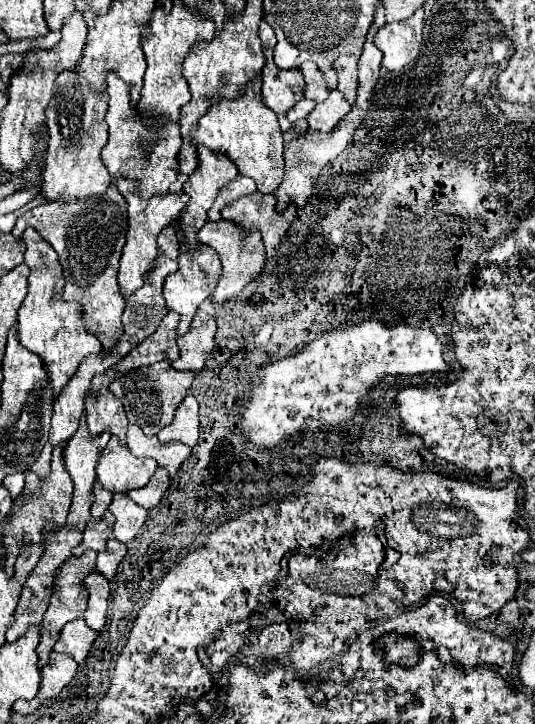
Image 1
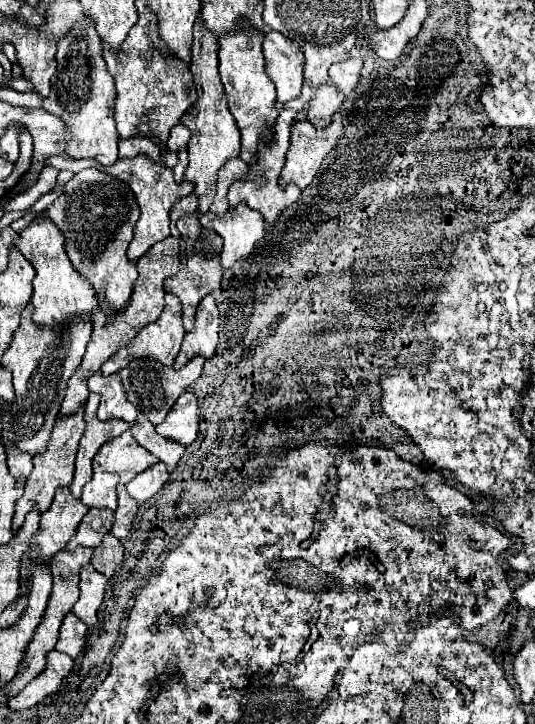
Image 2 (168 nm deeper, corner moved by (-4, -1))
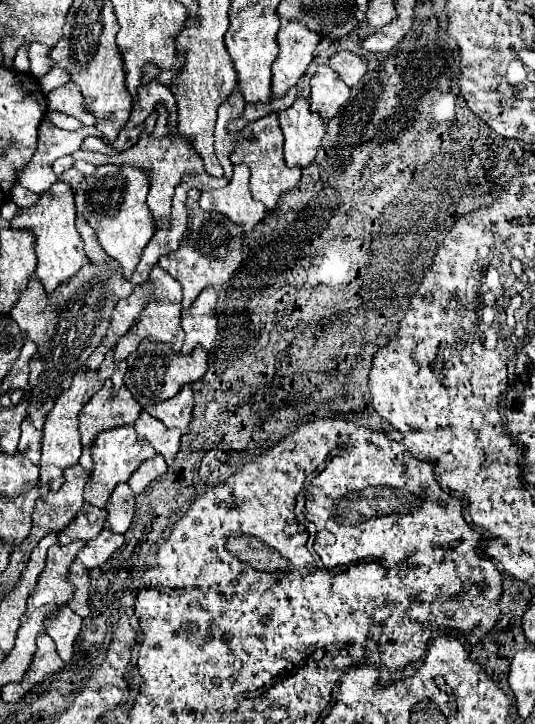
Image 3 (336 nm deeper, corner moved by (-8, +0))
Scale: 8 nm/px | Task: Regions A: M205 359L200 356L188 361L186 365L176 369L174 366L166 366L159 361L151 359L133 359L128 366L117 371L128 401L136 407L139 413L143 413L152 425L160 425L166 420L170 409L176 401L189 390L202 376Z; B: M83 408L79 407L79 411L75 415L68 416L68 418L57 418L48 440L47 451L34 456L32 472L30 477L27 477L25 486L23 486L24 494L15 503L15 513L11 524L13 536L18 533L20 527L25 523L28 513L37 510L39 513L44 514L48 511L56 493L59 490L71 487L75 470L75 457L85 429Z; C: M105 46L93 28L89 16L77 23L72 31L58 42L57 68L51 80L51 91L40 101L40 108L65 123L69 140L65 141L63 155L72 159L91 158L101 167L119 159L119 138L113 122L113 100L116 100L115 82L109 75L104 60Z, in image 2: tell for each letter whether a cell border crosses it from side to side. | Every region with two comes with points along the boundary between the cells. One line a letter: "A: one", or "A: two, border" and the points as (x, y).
A: one
B: one
C: one

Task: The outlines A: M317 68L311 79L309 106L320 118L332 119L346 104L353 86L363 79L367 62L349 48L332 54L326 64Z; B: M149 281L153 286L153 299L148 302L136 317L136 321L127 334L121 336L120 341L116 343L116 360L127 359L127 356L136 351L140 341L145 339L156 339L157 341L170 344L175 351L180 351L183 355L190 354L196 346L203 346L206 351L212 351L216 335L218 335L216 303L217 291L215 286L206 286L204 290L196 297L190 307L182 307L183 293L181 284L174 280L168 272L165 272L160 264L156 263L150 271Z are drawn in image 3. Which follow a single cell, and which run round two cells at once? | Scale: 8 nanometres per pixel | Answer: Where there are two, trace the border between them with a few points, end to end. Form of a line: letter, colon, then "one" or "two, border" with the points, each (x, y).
A: two, border (326, 64), (338, 77), (350, 89)
B: two, border (184, 308), (180, 312), (180, 325), (184, 332), (184, 339), (180, 350)

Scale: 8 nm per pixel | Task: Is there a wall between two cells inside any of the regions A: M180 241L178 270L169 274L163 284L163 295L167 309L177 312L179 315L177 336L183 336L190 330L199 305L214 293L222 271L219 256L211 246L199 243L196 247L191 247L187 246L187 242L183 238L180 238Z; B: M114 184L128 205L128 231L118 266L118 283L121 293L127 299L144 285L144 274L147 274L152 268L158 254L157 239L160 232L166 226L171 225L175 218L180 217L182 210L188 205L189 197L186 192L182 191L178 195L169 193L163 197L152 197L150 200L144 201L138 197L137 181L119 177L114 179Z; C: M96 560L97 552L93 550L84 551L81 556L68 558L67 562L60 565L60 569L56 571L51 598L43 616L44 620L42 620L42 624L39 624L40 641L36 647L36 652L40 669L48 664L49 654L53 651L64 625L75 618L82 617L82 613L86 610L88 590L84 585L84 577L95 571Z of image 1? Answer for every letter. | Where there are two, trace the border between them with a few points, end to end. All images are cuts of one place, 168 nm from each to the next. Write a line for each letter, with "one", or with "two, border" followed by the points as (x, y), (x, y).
A: one
B: one
C: one

